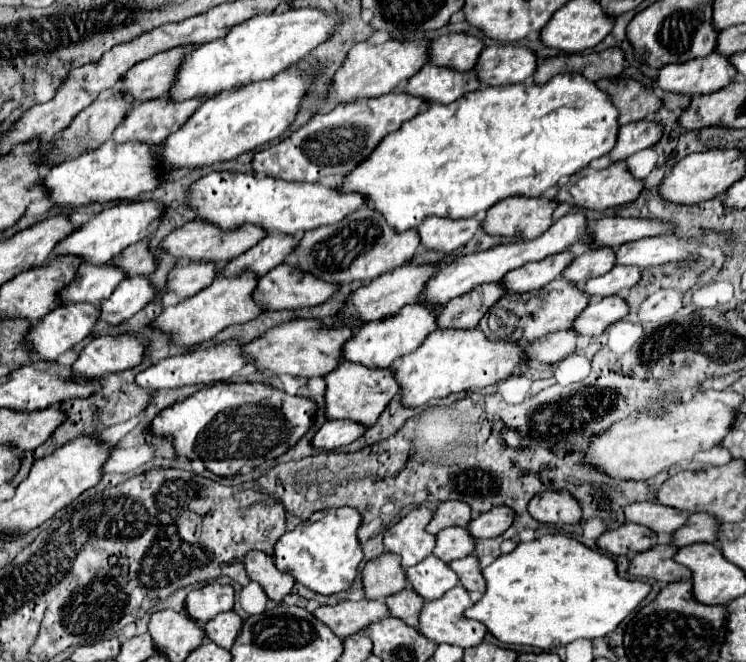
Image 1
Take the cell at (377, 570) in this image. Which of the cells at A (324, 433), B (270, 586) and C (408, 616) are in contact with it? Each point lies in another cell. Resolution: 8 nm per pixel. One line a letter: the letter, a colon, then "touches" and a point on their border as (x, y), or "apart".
A: apart
B: apart
C: touches (397, 592)

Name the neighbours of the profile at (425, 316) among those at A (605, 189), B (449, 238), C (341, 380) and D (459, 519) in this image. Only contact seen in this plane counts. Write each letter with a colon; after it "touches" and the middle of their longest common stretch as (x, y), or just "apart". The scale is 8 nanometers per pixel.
A: apart
B: apart
C: touches (365, 366)
D: apart

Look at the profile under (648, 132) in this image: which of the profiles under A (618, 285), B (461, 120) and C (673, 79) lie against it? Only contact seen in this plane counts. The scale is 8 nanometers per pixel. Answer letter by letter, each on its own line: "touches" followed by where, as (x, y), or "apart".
A: apart
B: touches (615, 140)
C: apart

